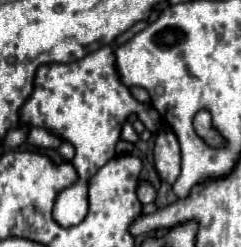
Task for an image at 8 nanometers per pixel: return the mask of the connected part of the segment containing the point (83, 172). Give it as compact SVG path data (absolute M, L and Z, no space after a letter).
M111 46L87 54L83 60L71 64L45 64L37 70L35 88L31 98L21 110L21 124L45 126L49 132L61 136L75 146L73 166L77 168L78 180L73 186L57 196L53 218L61 226L75 226L87 214L88 181L107 160L115 156L119 142L119 130L129 114L137 116L145 128L155 133L159 123L151 118L149 107L137 102L129 88L119 80L115 70L115 56Z

